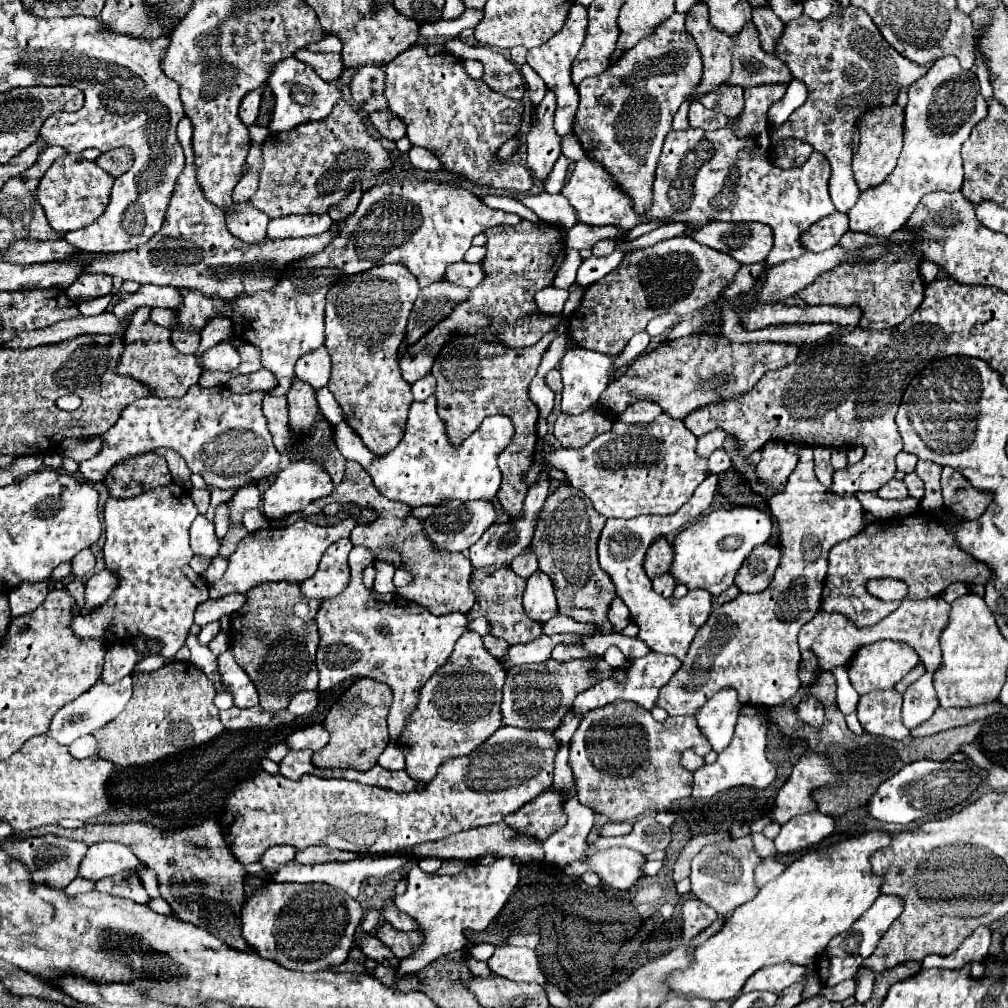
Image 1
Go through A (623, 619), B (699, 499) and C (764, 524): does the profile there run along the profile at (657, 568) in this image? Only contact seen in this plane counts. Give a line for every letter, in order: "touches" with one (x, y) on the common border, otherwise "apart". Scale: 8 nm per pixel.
A: apart
B: touches (645, 556)
C: touches (672, 555)

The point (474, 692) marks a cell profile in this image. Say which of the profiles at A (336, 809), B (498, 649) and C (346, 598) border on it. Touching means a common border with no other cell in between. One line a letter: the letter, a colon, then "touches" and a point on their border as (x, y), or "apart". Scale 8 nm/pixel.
A: touches (462, 755)
B: touches (487, 649)
C: touches (425, 683)

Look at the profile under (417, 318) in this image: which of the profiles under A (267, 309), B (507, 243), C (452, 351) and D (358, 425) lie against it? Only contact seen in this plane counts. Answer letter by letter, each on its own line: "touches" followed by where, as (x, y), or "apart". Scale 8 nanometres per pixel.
A: touches (431, 284)
B: touches (443, 319)
C: apart
D: touches (409, 314)

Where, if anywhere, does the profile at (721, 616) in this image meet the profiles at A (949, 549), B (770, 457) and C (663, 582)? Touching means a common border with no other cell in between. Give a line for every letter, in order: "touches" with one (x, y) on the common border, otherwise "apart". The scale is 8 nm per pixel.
A: touches (827, 561)
B: touches (794, 468)
C: apart

